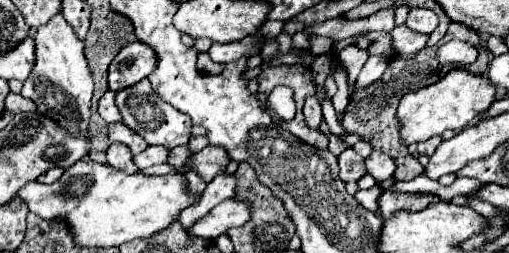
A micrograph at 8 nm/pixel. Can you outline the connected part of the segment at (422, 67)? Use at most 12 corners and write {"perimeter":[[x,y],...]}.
{"perimeter":[[436,46],[396,56],[384,76],[352,92],[342,126],[396,158],[398,180],[424,172],[398,134],[408,90],[450,70]]}

